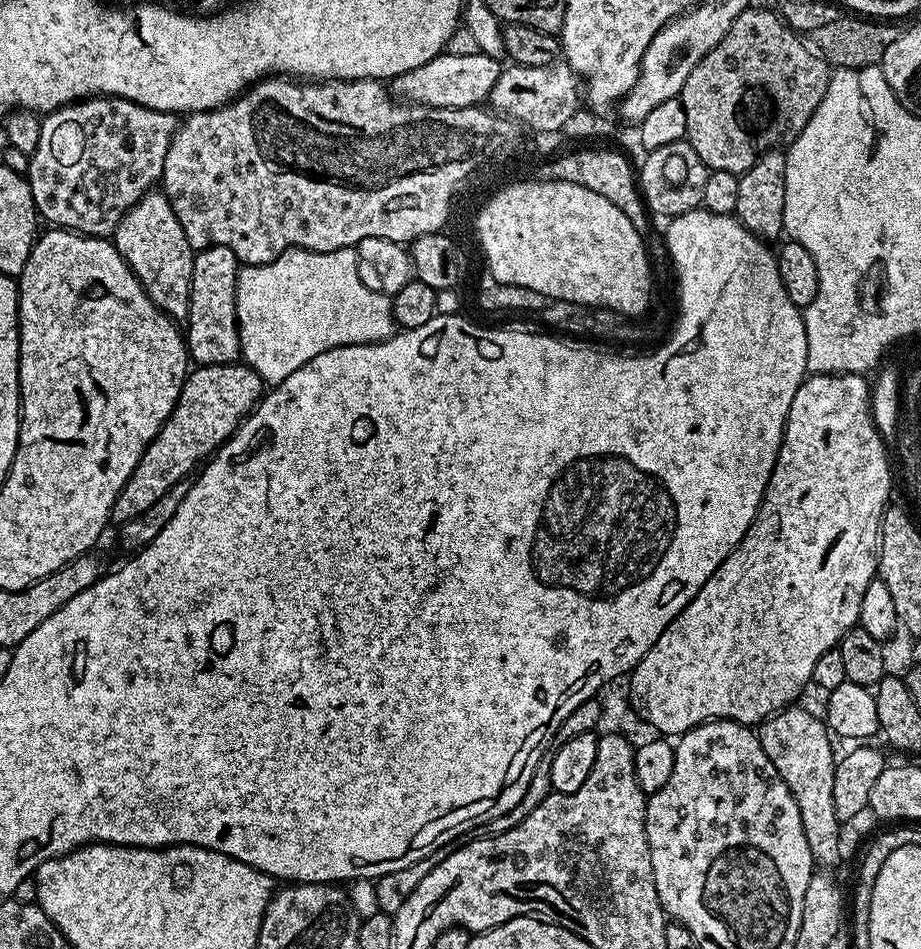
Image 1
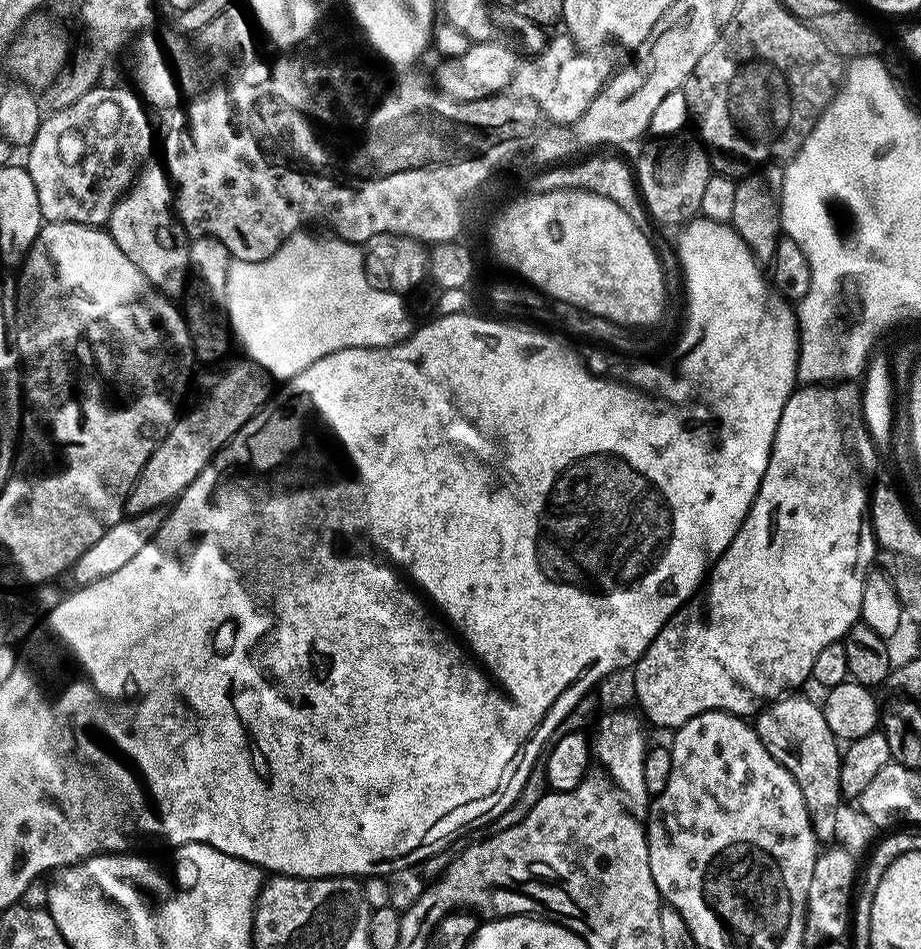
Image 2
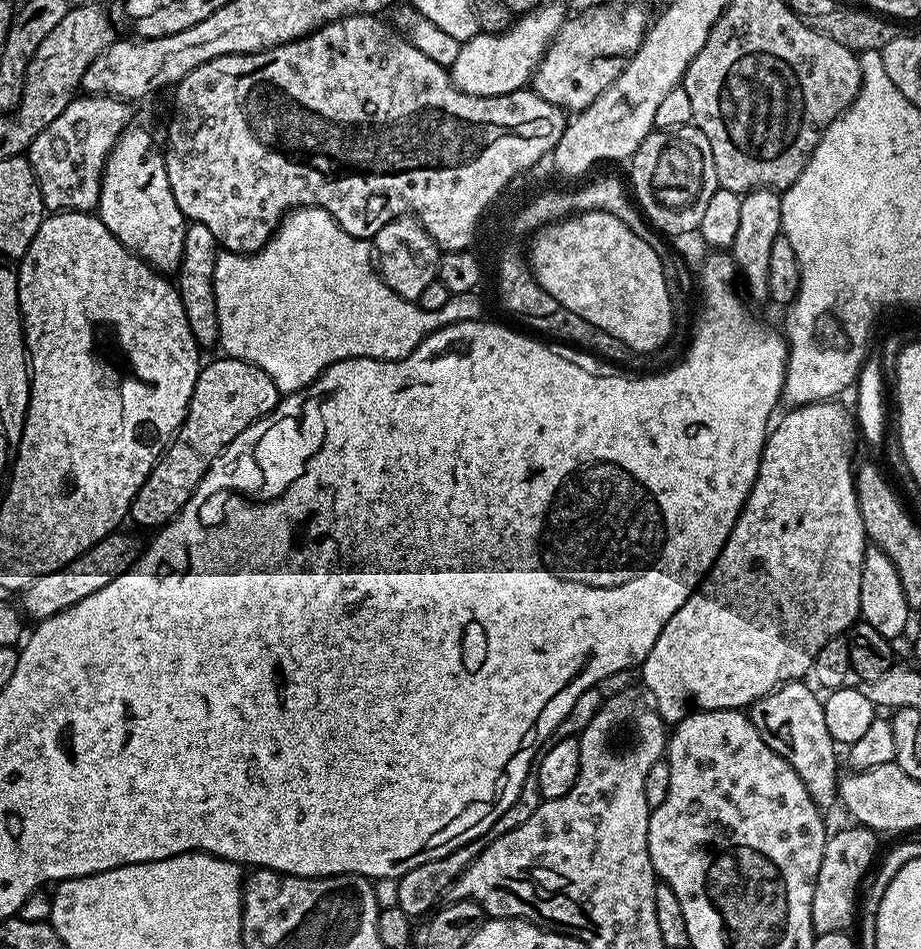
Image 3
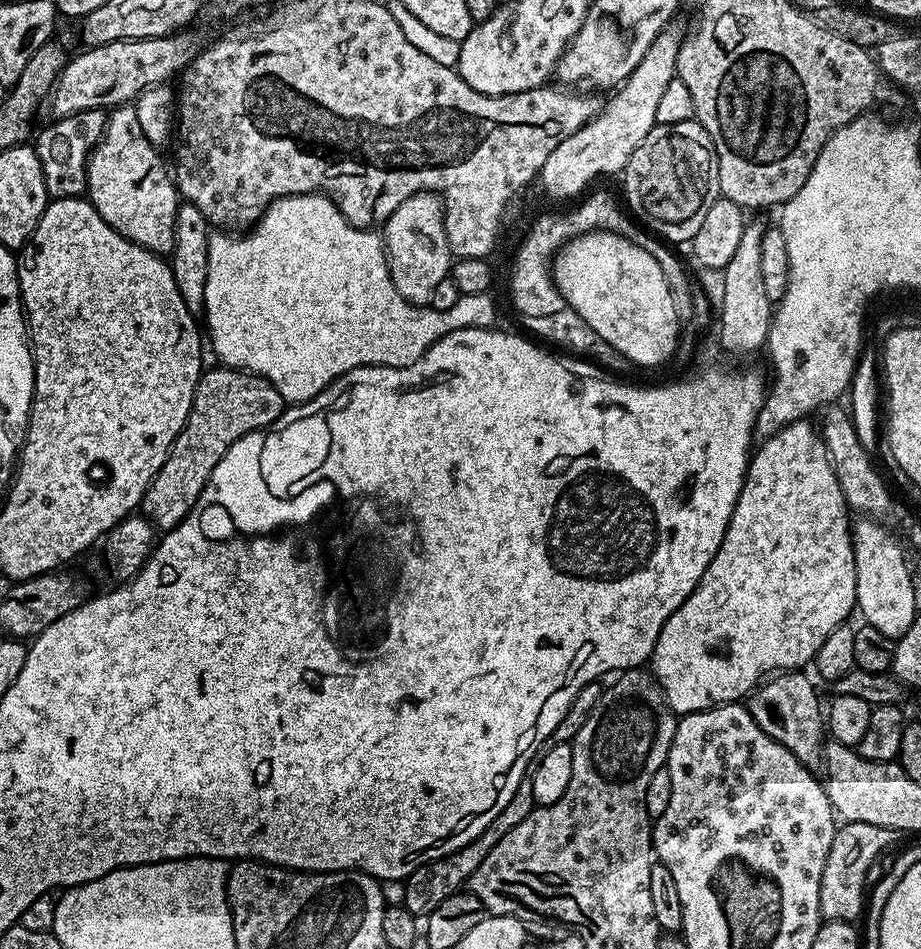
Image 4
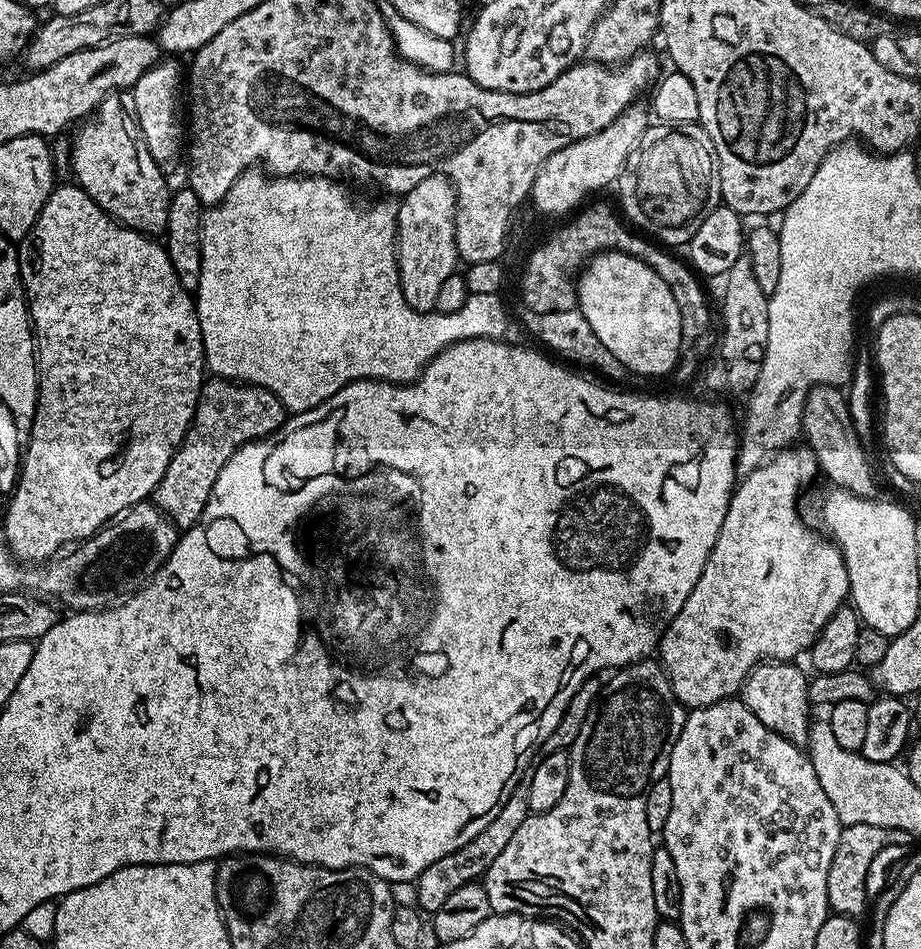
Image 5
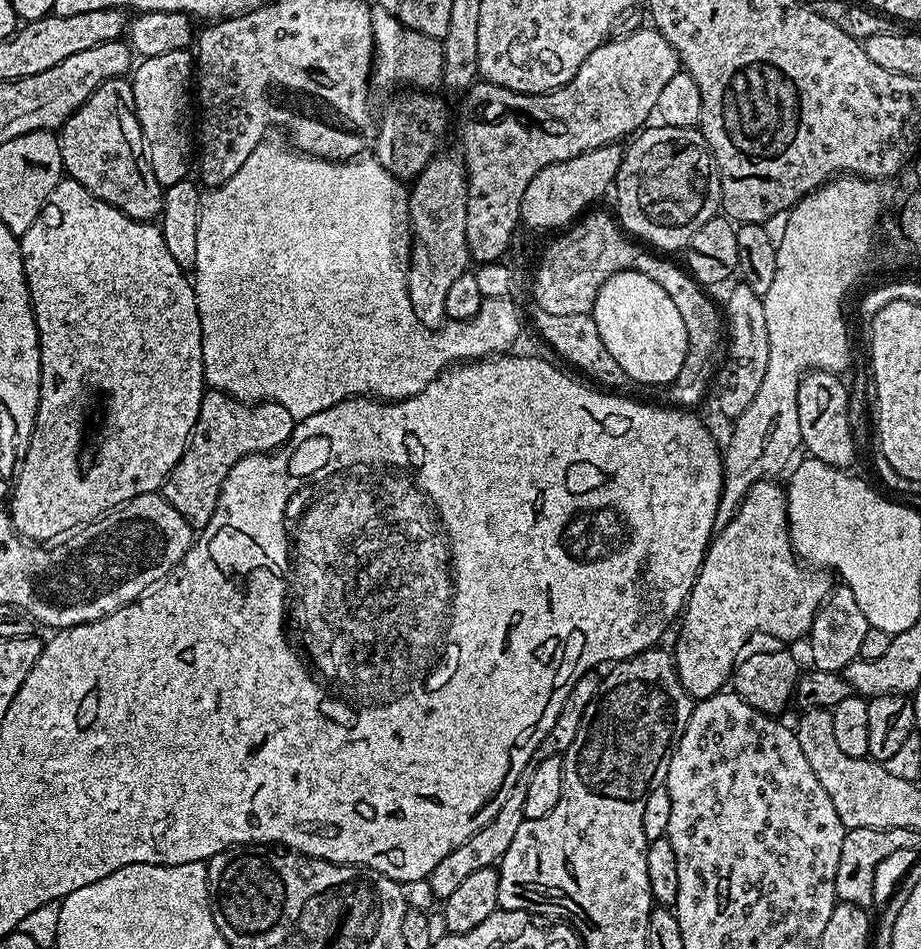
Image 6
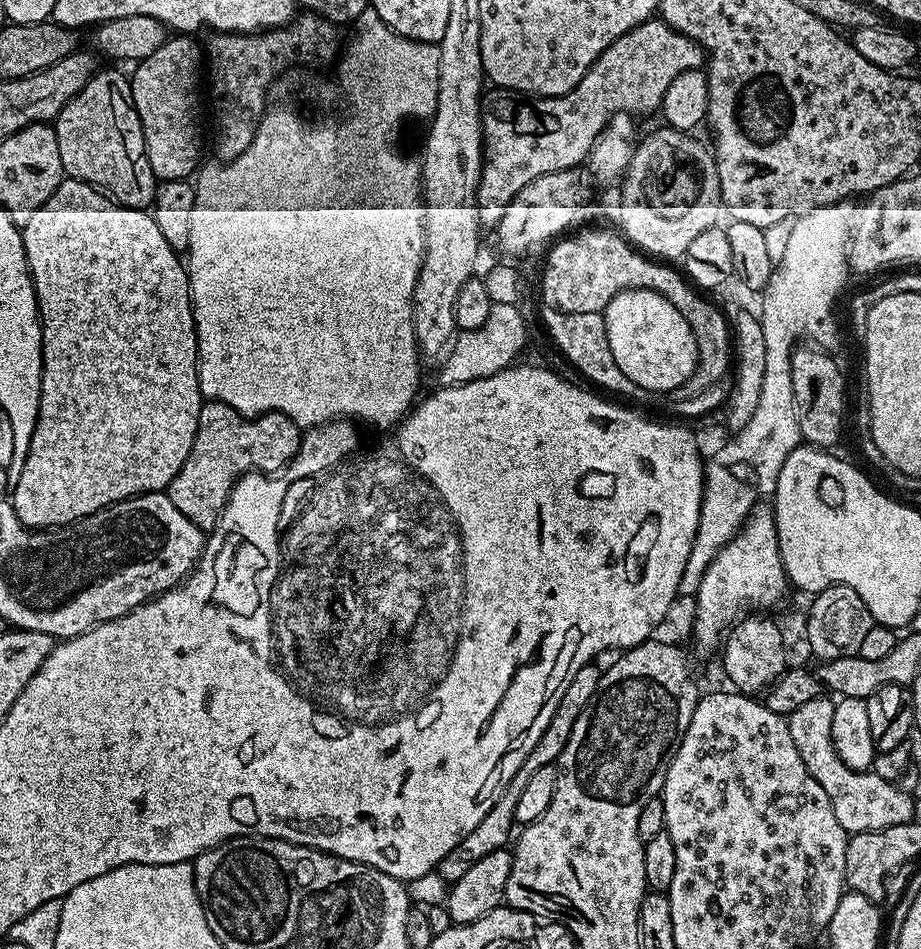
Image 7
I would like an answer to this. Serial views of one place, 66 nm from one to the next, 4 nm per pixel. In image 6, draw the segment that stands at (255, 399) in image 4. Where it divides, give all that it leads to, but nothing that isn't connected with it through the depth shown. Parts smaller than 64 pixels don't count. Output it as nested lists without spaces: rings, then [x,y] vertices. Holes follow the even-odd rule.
[[[205,391],[186,450],[165,478],[162,495],[193,530],[204,528],[218,506],[226,474],[230,474],[232,467],[247,456],[283,449],[297,423],[286,406],[278,406],[272,400],[248,403],[224,392]]]

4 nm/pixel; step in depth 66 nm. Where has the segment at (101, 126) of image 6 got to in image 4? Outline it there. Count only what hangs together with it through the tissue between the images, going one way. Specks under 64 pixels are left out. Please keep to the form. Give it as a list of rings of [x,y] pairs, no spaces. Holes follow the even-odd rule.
[[[117,106],[111,109],[106,120],[102,143],[88,157],[86,196],[92,201],[100,217],[118,234],[122,234],[130,242],[141,244],[146,250],[168,254],[174,246],[178,193],[170,175],[169,165],[168,168],[164,165],[160,155],[158,149],[142,134],[142,126],[138,126],[135,107]]]

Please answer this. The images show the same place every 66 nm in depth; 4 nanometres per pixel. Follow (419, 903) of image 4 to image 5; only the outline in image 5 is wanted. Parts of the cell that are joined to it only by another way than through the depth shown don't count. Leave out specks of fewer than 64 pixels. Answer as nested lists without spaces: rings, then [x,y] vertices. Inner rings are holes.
[[[530,763],[526,766],[526,770],[522,770],[518,782],[511,785],[510,798],[502,801],[498,809],[498,818],[494,818],[494,822],[490,822],[490,826],[486,826],[486,830],[482,830],[482,834],[478,834],[473,840],[466,842],[466,846],[438,858],[438,862],[430,862],[430,866],[426,866],[426,870],[422,870],[422,874],[416,877],[414,904],[421,913],[436,912],[438,906],[442,906],[442,902],[446,902],[446,898],[450,898],[450,894],[454,894],[454,890],[462,890],[462,886],[479,881],[483,877],[484,871],[490,866],[490,862],[506,848],[506,842],[510,842],[510,838],[514,838],[514,830],[518,830],[518,826],[522,826],[522,822],[526,822],[526,818],[530,815],[528,810],[530,778],[534,778],[535,769],[535,763]]]

